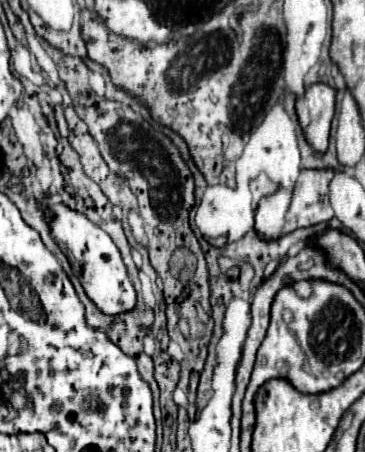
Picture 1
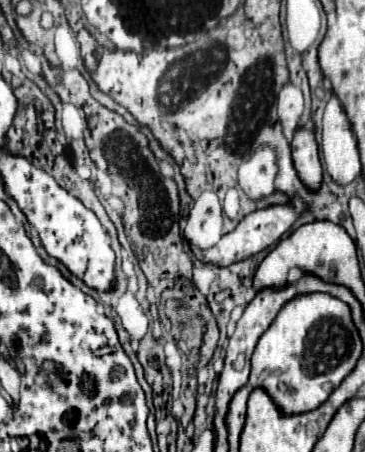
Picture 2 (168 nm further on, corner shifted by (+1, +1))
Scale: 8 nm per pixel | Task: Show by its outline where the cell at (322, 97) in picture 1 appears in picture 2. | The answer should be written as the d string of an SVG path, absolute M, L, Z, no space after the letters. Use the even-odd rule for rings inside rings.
M297 129L291 141L293 167L309 191L319 191L321 187L321 161L315 143L313 129Z

